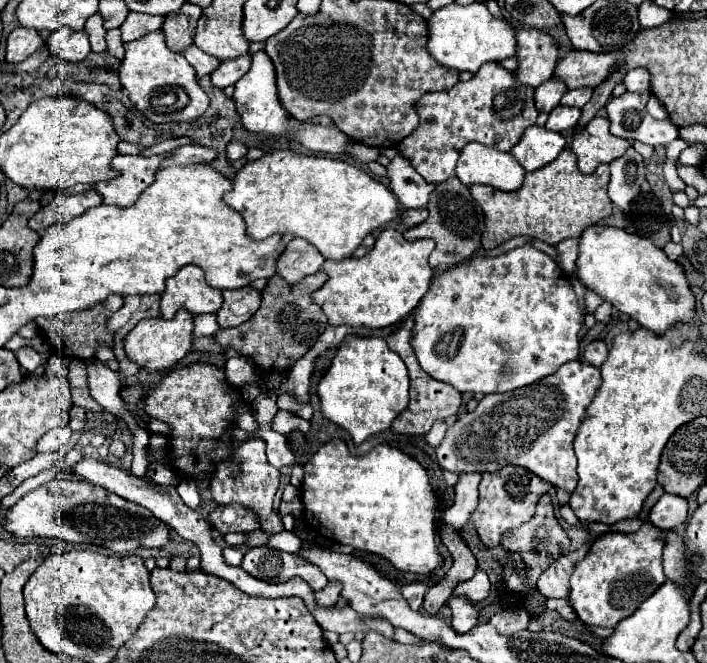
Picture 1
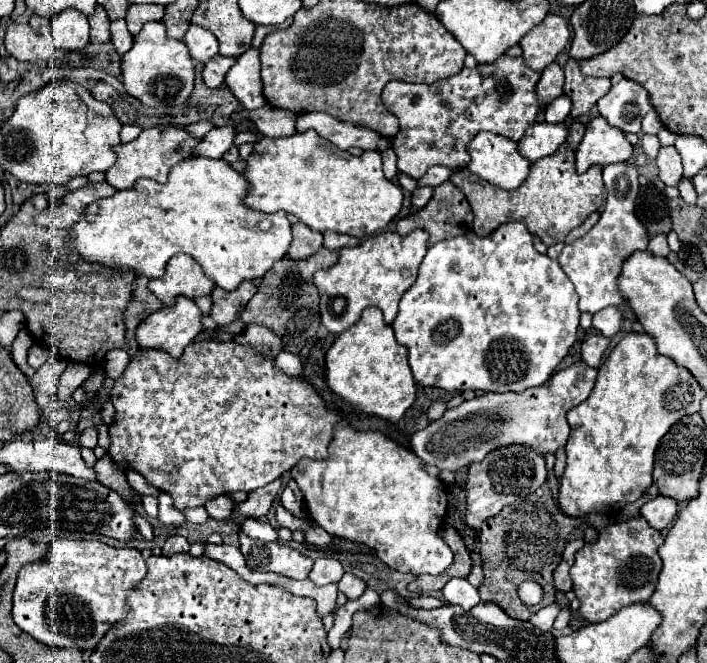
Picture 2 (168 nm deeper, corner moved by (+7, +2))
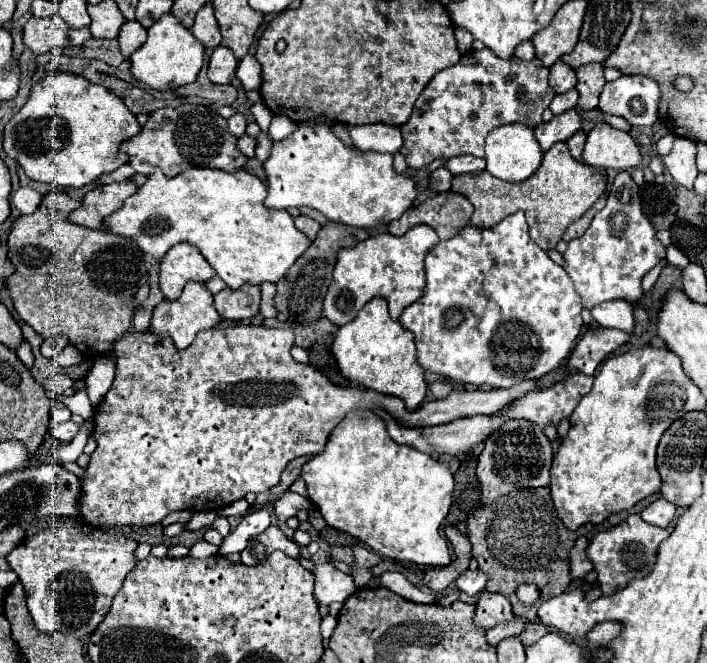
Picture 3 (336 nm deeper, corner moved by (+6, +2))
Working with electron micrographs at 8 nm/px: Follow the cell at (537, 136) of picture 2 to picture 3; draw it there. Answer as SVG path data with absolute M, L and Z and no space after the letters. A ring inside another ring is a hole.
M576 109L564 111L562 115L552 117L548 123L540 123L536 127L536 139L538 139L540 147L546 151L554 143L566 141L568 137L572 137L580 127L582 127L582 119L576 113Z

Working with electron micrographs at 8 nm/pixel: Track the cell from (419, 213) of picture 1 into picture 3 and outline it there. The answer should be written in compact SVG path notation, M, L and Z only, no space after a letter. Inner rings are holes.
M438 167L436 171L432 171L430 175L430 189L436 191L436 193L442 193L442 191L450 191L450 183L452 183L452 173L446 169L446 167Z

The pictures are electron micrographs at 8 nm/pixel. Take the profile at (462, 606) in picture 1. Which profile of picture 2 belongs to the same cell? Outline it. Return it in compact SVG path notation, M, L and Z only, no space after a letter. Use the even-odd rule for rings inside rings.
M451 579L445 587L443 587L443 599L449 605L459 605L465 611L469 611L471 607L475 607L481 599L477 589L467 581L467 579Z

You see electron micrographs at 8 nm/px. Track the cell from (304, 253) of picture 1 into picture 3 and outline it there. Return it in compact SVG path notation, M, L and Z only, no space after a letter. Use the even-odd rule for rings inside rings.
M298 215L298 217L294 219L294 223L296 223L296 227L298 227L302 233L306 233L310 239L314 239L316 233L318 233L318 229L320 229L320 223L314 221L314 219L310 219L310 217L306 217L306 215Z

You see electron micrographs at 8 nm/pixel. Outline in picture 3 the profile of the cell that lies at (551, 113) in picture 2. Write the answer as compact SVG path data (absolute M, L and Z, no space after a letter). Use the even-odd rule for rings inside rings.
M570 89L570 91L560 93L560 95L556 95L556 97L552 99L550 111L552 111L554 115L560 115L560 113L576 107L576 103L578 103L578 91L576 91L576 89Z

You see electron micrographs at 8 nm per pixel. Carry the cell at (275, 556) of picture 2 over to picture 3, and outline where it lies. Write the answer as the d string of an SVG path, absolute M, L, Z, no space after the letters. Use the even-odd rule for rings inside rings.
M270 525L264 533L250 537L250 539L248 539L248 547L240 553L240 557L242 557L242 563L246 563L246 565L256 565L258 559L264 561L264 559L266 559L272 551L276 551L276 549L284 551L286 555L290 555L290 557L294 557L294 559L300 557L298 545L296 545L294 541L290 541L290 539L288 539L278 527L274 527L274 525Z

